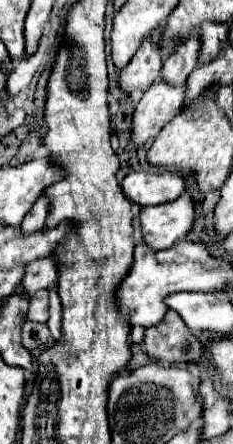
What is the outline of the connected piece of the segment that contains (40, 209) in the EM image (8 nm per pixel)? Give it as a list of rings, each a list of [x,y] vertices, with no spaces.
[[[46,195],[38,197],[38,201],[32,205],[32,209],[26,213],[24,221],[22,221],[22,231],[24,233],[32,233],[44,227],[46,219],[50,213],[50,199],[46,199]]]

